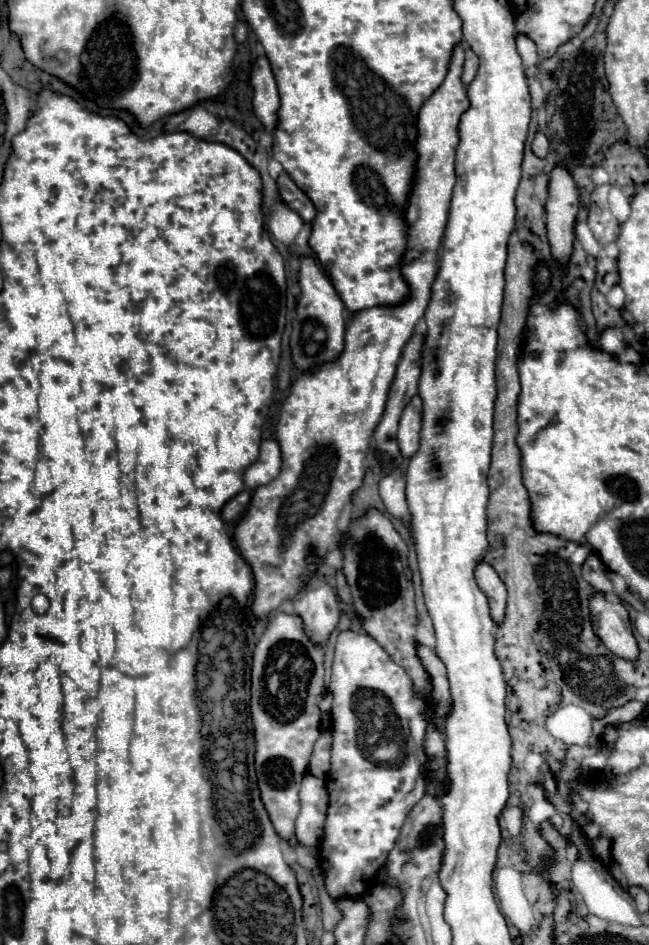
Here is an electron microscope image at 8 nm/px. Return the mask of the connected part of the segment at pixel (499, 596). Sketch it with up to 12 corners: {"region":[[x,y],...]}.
{"region":[[488,562],[476,566],[476,582],[488,596],[496,624],[506,614],[506,586]]}

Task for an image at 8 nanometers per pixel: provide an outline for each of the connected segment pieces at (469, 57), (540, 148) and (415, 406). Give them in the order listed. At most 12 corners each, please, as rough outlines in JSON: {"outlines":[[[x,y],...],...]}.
{"outlines":[[[466,46],[462,82],[468,86],[478,72],[478,56]],[[542,132],[532,142],[532,152],[546,158],[550,142]],[[414,396],[398,424],[404,458],[420,448],[422,400]]]}

